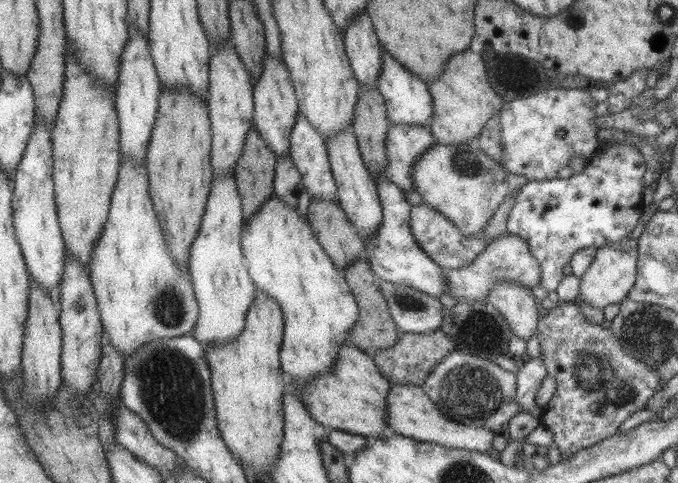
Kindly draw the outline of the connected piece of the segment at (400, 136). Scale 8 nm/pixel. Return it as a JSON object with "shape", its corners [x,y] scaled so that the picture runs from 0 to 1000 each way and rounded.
{"shape":[[[574,253],[568,286],[568,364],[594,395],[611,395],[606,344],[612,331],[642,298],[633,261],[578,257]]]}

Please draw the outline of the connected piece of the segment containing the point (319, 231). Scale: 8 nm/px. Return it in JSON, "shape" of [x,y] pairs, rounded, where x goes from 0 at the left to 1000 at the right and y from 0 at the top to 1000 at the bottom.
{"shape":[[[457,408],[450,451],[468,501],[499,557],[509,557],[524,534],[538,536],[535,497],[497,416]]]}

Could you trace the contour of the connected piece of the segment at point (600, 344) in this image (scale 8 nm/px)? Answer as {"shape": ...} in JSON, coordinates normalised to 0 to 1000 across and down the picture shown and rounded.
{"shape":[[[823,623],[819,636],[796,646],[789,687],[795,735],[804,756],[807,781],[819,785],[820,803],[816,822],[801,845],[795,882],[816,899],[816,923],[827,938],[827,954],[833,954],[854,932],[910,899],[912,884],[931,857],[951,845],[957,824],[976,803],[976,795],[969,768],[919,725],[913,700],[904,696],[900,679],[892,681],[883,671],[866,667],[853,625]]]}

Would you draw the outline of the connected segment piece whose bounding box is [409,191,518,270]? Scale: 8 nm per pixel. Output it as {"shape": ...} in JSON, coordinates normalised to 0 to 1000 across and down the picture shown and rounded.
{"shape":[[[764,395],[751,402],[751,406],[733,427],[733,435],[730,435],[730,443],[721,451],[721,460],[712,468],[712,480],[709,480],[709,484],[698,484],[698,489],[680,489],[680,480],[674,476],[674,468],[671,468],[668,460],[662,460],[653,443],[624,418],[605,424],[603,470],[606,470],[606,487],[612,491],[612,499],[618,503],[618,511],[624,516],[630,532],[639,536],[639,542],[645,545],[649,553],[656,555],[656,559],[683,555],[683,551],[689,551],[704,526],[712,520],[715,509],[727,499],[727,495],[739,487],[751,484],[748,472],[745,472],[745,453],[748,453],[751,433],[754,433],[754,424],[757,424],[757,412],[760,412],[763,398]]]}

